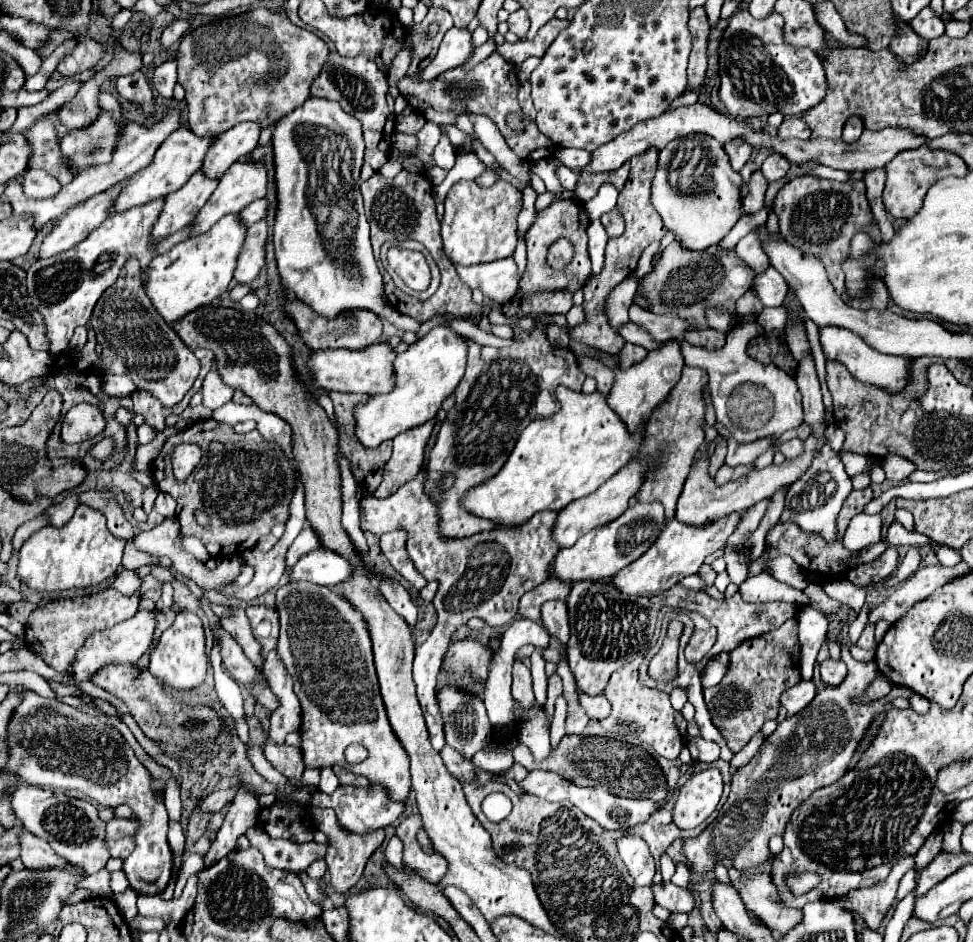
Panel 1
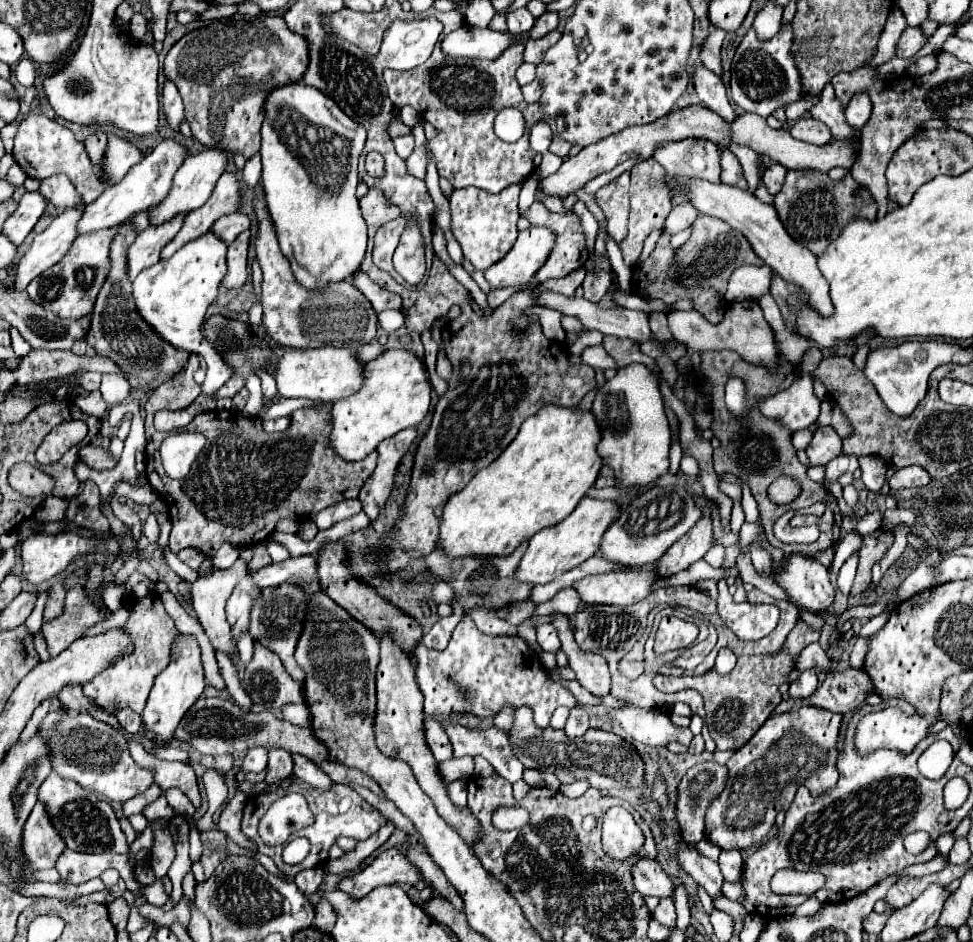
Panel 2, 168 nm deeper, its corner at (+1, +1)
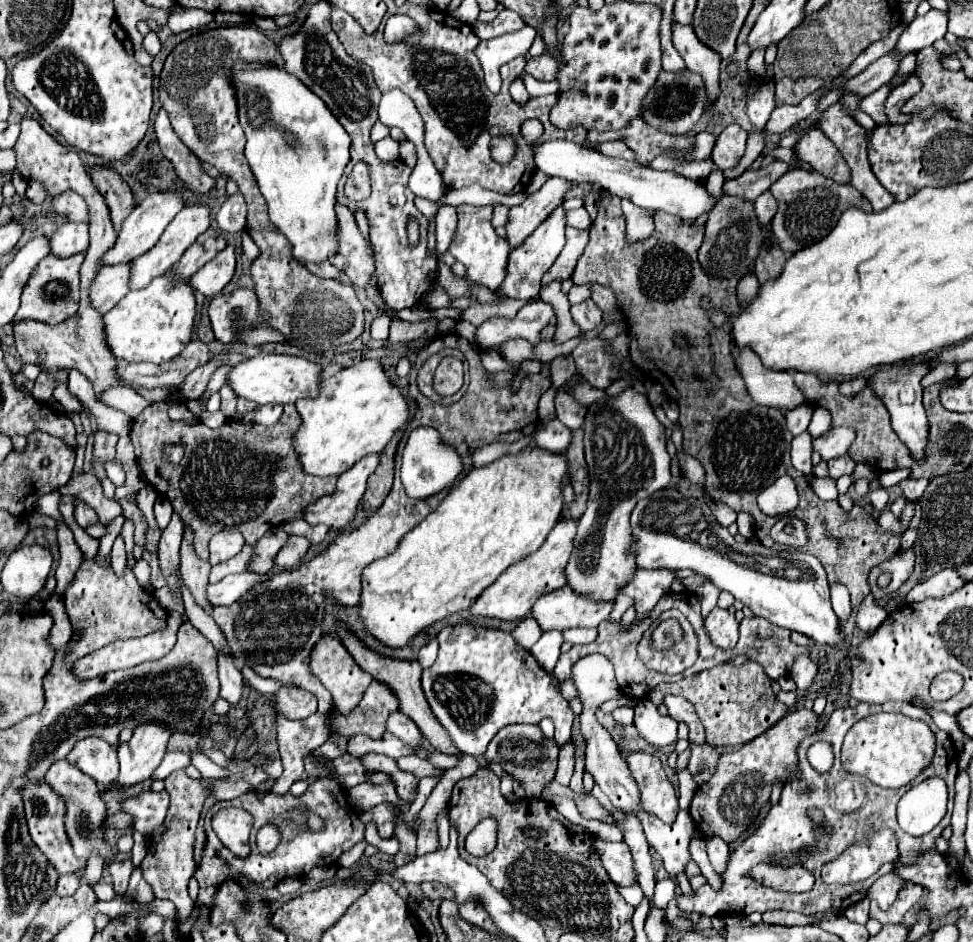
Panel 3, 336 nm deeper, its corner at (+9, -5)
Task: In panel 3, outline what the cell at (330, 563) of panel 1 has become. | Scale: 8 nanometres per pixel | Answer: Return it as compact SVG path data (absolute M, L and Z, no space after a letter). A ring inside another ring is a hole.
M243 571L237 575L227 575L215 585L207 587L207 599L213 605L231 605L241 599L243 593L253 589L253 585L261 585L261 581L269 581L269 575Z

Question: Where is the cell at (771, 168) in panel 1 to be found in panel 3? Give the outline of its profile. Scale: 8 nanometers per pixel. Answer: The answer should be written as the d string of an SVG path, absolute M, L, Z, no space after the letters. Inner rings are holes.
M765 191L761 193L761 197L757 197L757 201L753 201L753 207L755 207L757 219L761 221L761 225L767 227L777 211L777 201L771 197L771 191Z

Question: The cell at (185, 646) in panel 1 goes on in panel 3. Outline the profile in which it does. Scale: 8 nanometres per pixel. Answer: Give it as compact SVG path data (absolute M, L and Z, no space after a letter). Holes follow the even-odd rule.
M161 721L137 725L137 729L133 729L133 737L119 745L119 785L135 785L149 779L167 751L169 737L171 729L161 725Z

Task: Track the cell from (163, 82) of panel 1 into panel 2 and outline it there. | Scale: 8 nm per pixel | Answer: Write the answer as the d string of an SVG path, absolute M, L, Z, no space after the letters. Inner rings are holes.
M165 81L163 85L163 111L165 111L165 119L167 119L167 125L179 133L179 125L183 123L183 101L181 101L181 95L177 91L177 87L171 83L171 81Z

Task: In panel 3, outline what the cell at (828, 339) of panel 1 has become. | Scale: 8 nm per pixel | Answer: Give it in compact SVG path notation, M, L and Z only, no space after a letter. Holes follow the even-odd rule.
M927 361L905 363L899 369L879 371L875 377L869 379L869 387L883 401L883 405L887 407L887 411L891 415L891 427L895 429L899 439L909 447L909 451L917 459L923 457L925 443L927 443L927 431L929 431L925 409L923 409L923 403L921 403L921 391L923 391L921 389L921 379L929 373L929 369L931 369L931 365Z

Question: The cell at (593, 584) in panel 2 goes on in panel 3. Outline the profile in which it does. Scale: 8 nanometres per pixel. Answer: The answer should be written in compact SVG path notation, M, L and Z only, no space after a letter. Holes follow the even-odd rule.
M569 585L555 589L541 597L531 615L537 619L543 631L573 629L573 627L597 627L613 611L609 601L589 601L589 597L577 597Z

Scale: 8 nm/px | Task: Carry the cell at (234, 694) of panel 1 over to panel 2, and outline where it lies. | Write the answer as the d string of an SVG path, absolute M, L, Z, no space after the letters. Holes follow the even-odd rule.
M263 747L249 749L249 751L247 751L247 757L245 757L245 761L243 761L243 769L241 769L239 777L245 775L247 771L253 771L253 773L265 771L265 767L267 767L267 751L265 751Z

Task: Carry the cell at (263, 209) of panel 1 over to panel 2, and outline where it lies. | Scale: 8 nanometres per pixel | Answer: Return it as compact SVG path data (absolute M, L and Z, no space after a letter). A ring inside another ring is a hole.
M231 213L231 215L217 219L209 231L215 233L225 245L231 245L235 237L247 229L249 229L249 217L243 213Z

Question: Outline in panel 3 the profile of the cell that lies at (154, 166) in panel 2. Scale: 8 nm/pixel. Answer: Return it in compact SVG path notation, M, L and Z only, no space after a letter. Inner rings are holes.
M63 223L51 237L51 253L57 257L71 257L89 247L89 231L85 223Z

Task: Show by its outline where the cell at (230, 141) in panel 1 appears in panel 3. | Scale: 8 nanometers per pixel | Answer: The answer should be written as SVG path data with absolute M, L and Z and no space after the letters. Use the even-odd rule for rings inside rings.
M171 189L171 191L155 191L151 195L147 195L137 207L135 211L125 219L123 223L123 229L117 237L117 243L113 245L113 249L109 249L103 257L103 265L115 265L115 263L121 263L121 261L131 261L139 255L143 255L145 251L149 251L161 237L161 233L165 231L165 227L175 219L175 215L185 207L185 199L183 199L183 193L177 191L177 189Z

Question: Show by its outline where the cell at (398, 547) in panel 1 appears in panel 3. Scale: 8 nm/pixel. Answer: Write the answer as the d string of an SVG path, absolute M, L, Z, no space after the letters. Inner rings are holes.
M381 453L365 455L357 465L353 465L353 469L345 471L331 497L321 497L305 509L305 521L311 525L323 523L333 531L343 531L355 519L357 505L367 491L367 479L377 469L379 459Z

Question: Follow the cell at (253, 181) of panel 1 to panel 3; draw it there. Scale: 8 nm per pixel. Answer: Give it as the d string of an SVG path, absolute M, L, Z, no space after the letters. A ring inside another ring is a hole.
M205 203L187 205L181 213L177 213L177 217L167 225L165 233L157 241L157 245L153 249L149 249L147 253L143 253L141 257L137 257L137 261L133 261L133 265L131 265L131 289L141 289L141 287L149 285L149 281L153 277L169 271L181 259L181 255L193 245L197 235L201 235L209 225L211 225L211 207Z

